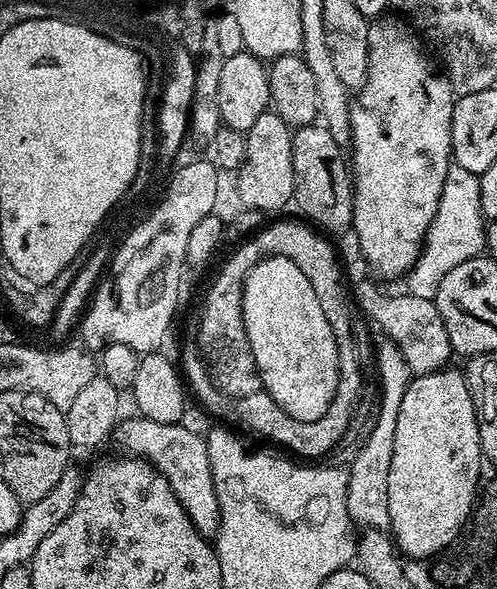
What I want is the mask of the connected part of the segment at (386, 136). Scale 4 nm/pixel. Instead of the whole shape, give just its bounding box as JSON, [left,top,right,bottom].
[350,17,454,279]

